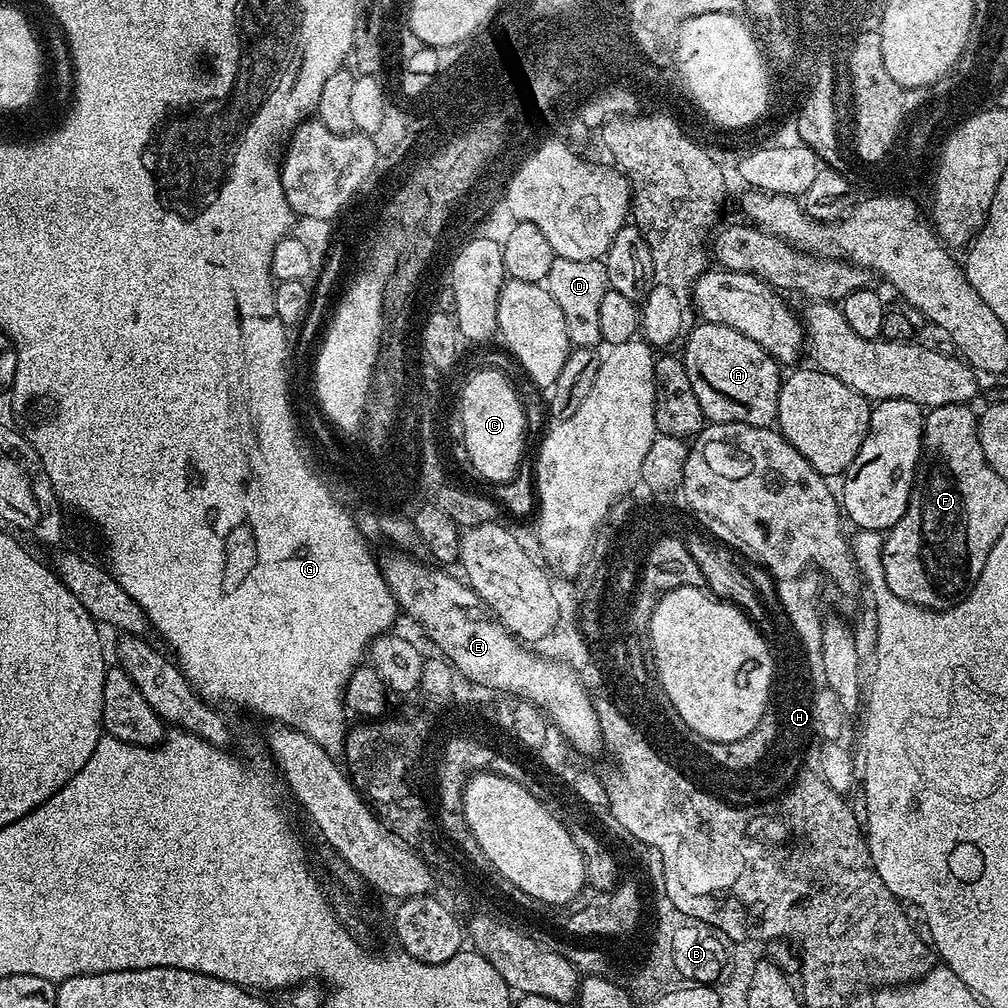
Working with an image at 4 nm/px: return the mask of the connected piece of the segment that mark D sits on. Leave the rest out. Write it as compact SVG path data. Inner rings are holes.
M557 256L550 266L546 287L550 298L554 298L562 309L569 345L572 348L596 348L601 343L602 334L598 326L598 306L602 303L602 297L610 291L603 259L575 260Z

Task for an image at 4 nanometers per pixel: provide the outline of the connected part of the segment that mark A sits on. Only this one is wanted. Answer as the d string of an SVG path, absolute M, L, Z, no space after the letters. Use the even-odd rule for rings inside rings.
M700 322L688 333L683 344L682 359L686 374L690 374L690 386L694 386L694 394L698 398L698 406L702 406L705 421L714 424L749 424L759 428L776 424L782 368L771 354L758 346L758 342L746 338L746 334L738 330L730 330L730 326Z

